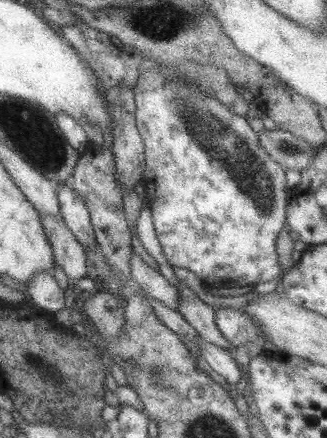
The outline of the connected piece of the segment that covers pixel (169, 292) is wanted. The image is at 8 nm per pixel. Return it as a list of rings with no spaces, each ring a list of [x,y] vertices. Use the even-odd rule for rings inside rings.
[[[132,251],[130,255],[130,278],[152,299],[170,307],[172,311],[178,309],[178,292],[174,284],[170,284],[160,272],[156,272]]]

